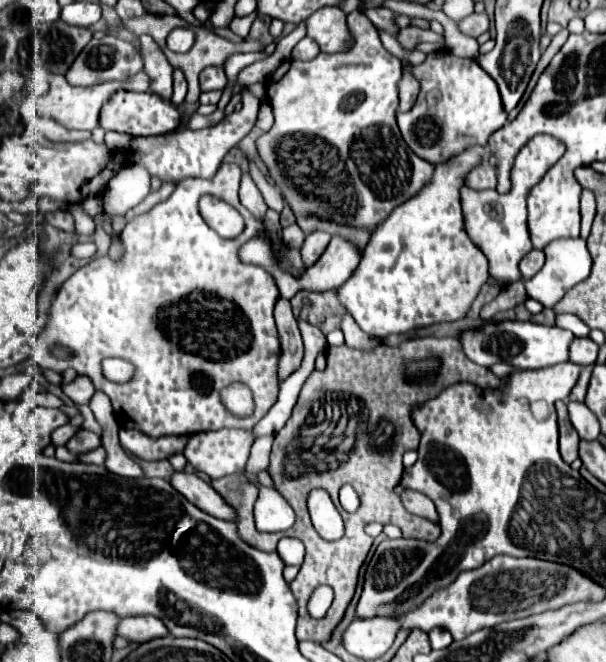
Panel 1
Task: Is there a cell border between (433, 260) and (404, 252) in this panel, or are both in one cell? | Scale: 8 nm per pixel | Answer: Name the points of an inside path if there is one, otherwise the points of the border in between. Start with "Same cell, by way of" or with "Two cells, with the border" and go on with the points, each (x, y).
Same cell, by way of (431, 263), (422, 272)

